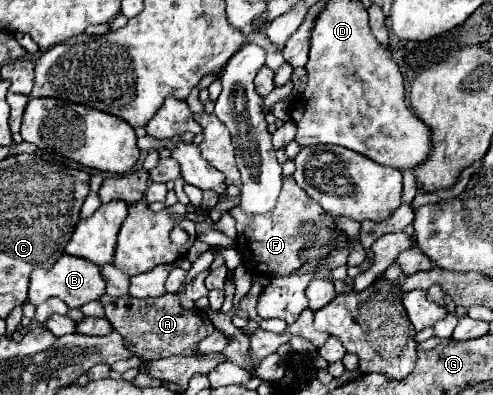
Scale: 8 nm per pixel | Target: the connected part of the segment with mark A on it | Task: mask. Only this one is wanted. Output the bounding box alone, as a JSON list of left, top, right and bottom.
[100,295,214,359]

